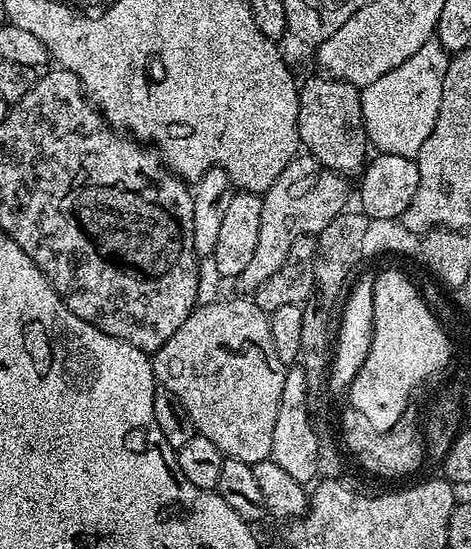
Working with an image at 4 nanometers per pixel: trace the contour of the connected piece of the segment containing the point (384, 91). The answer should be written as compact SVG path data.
M434 38L393 72L387 72L380 80L362 87L362 119L365 120L368 143L378 153L414 159L418 157L421 146L436 126L450 59L450 53Z

